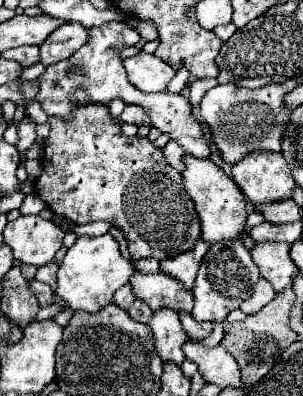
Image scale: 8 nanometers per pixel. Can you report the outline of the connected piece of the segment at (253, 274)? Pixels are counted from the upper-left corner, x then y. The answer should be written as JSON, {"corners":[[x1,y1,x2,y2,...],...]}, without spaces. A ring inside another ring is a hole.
{"corners":[[235,240,231,244,215,244,209,248,209,252,203,256,193,296,195,306,191,310,191,316,197,322,219,322,223,320,231,310,237,310,243,300,247,300,259,280,259,268,253,262,249,250,241,244,241,240]]}

